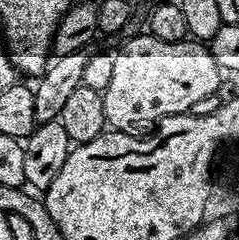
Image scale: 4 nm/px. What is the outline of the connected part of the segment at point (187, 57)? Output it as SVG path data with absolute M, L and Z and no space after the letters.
M149 35L134 37L123 43L122 50L114 53L112 79L102 93L107 126L114 131L130 131L138 127L134 125L142 125L145 121L157 123L171 113L189 113L200 99L219 92L221 76L216 59L205 44L193 39L168 43Z

